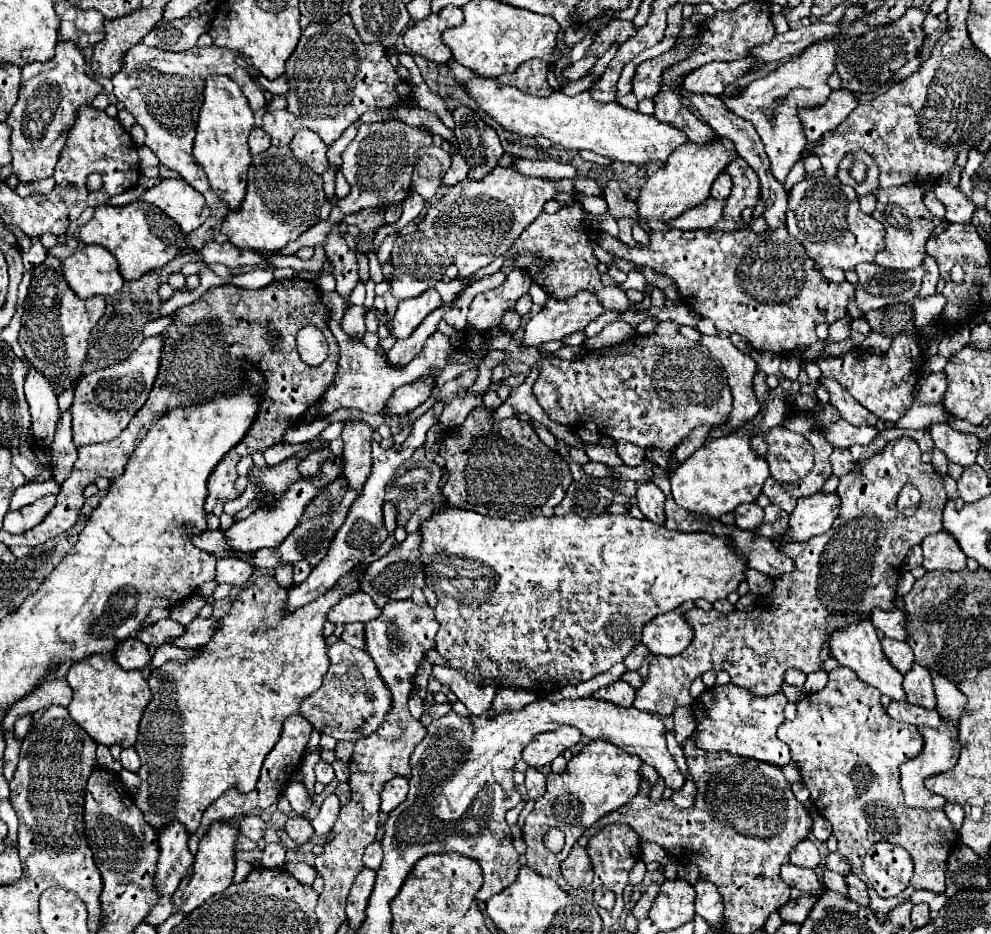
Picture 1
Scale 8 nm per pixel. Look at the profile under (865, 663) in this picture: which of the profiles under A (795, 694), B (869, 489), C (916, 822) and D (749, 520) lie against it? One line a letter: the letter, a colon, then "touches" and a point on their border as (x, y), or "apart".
A: apart
B: touches (839, 628)
C: touches (860, 678)
D: apart

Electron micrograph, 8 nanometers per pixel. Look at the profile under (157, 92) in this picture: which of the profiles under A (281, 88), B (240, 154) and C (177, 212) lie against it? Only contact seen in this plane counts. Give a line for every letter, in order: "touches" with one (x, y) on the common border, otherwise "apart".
A: touches (258, 83)
B: touches (198, 117)
C: touches (191, 186)

